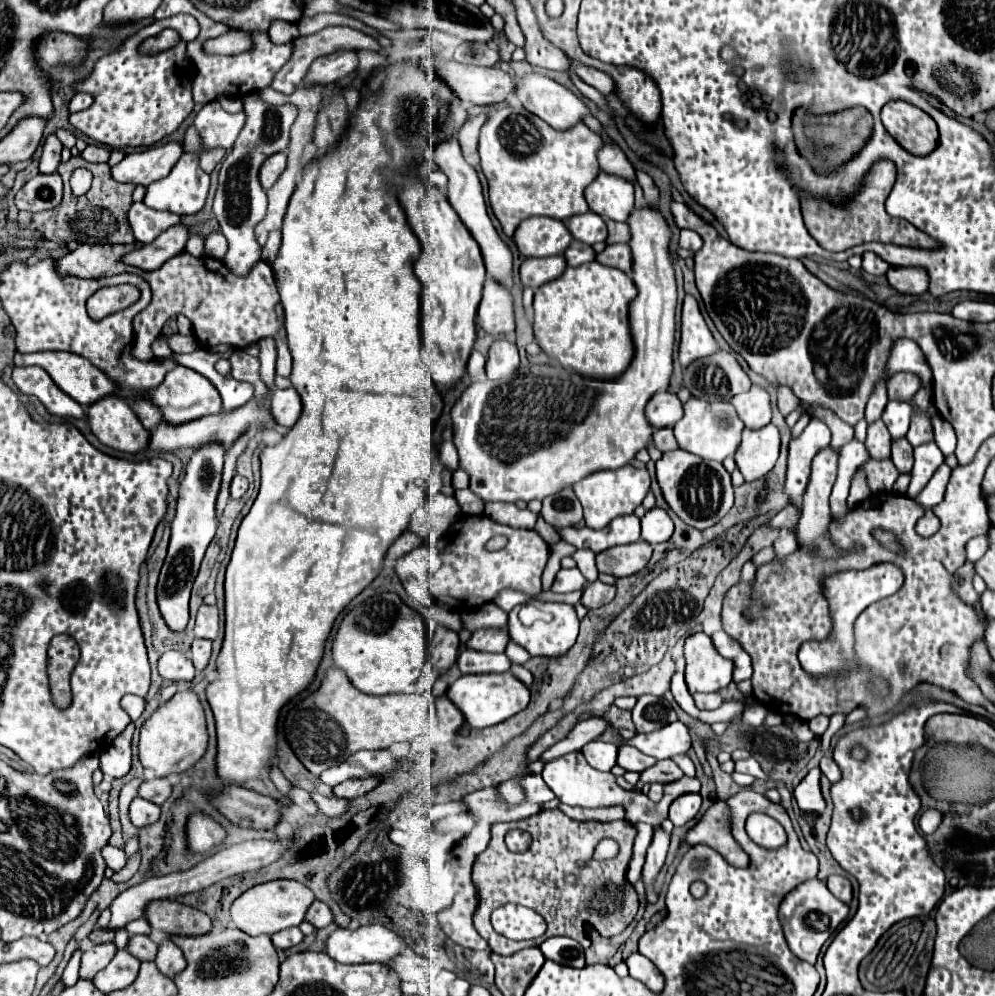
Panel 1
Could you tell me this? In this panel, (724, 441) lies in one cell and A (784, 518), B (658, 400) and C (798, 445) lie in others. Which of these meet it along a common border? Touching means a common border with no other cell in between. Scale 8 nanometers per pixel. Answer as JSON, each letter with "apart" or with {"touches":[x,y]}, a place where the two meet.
{"A":"apart","B":{"touches":[681,417]},"C":"apart"}

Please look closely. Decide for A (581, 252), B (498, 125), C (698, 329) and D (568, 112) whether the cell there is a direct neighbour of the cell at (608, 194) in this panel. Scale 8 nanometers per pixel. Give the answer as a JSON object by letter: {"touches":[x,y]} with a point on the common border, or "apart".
{"A":"apart","B":{"touches":[585,189]},"C":"apart","D":"apart"}

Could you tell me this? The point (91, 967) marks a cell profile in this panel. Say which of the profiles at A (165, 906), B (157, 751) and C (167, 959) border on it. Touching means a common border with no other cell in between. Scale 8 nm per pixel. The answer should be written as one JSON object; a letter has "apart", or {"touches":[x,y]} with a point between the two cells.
{"A":"apart","B":"apart","C":"apart"}

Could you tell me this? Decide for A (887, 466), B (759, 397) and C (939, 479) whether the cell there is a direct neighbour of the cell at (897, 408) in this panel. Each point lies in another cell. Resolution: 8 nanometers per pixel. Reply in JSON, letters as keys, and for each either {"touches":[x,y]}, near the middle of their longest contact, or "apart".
{"A":"apart","B":"apart","C":"apart"}

